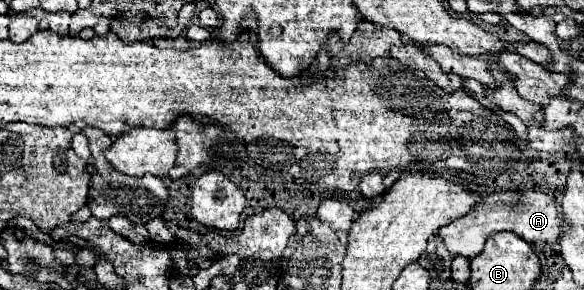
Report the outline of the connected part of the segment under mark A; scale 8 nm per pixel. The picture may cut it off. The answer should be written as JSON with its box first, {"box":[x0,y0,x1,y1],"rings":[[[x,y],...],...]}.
{"box":[438,189,566,259],"rings":[[[514,189],[514,191],[506,191],[506,203],[496,203],[496,207],[482,207],[480,205],[480,207],[472,209],[472,213],[452,221],[450,225],[441,227],[438,234],[444,241],[444,247],[448,253],[472,259],[482,251],[488,235],[492,235],[496,231],[512,231],[532,245],[534,243],[556,245],[566,231],[566,223],[562,219],[562,213],[558,211],[554,199],[548,197],[546,193],[528,191],[528,189]]]}

